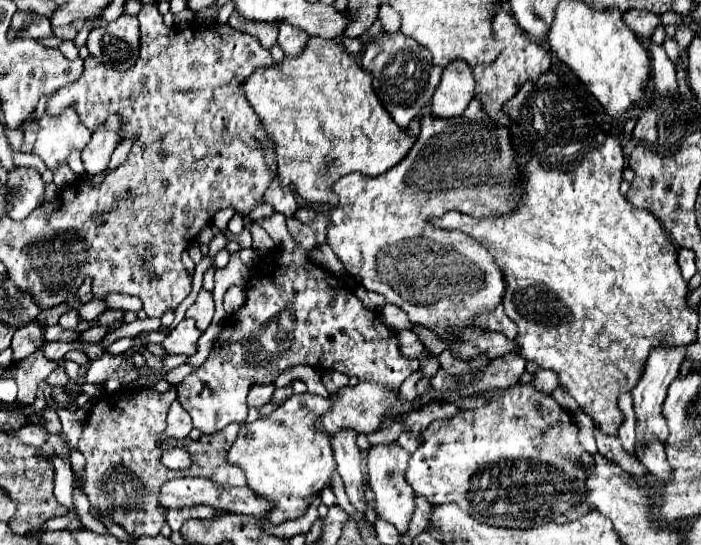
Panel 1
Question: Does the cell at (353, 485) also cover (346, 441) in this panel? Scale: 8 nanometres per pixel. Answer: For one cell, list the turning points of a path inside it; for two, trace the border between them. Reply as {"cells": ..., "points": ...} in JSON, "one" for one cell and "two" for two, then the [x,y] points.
{"cells":"one","points":[[350,458]]}

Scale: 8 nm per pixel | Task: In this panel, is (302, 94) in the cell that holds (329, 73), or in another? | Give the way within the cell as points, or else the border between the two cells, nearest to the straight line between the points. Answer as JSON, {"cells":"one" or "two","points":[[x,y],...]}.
{"cells":"one","points":[[313,84]]}

